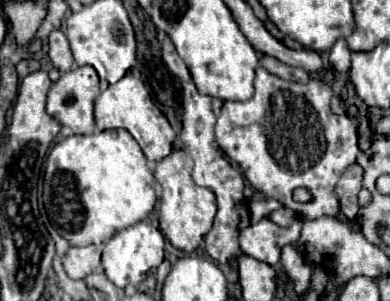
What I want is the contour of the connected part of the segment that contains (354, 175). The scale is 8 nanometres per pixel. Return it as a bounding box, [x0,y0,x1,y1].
[335,163,363,217]

